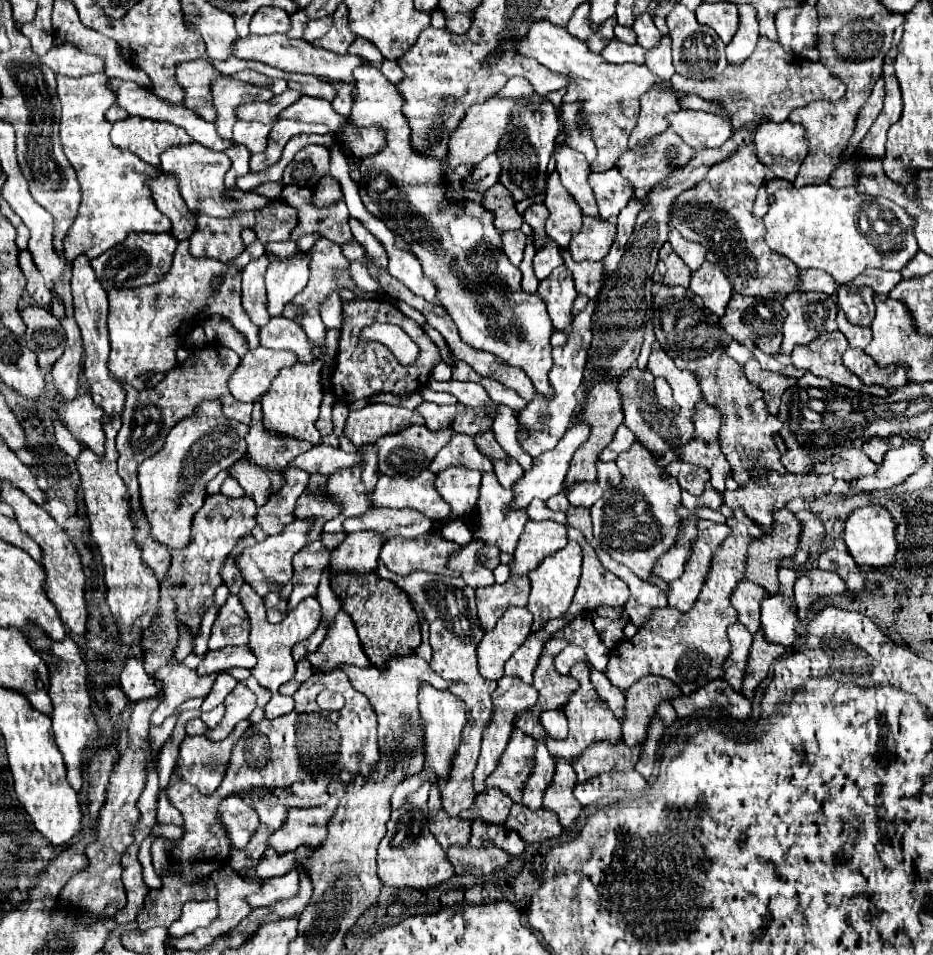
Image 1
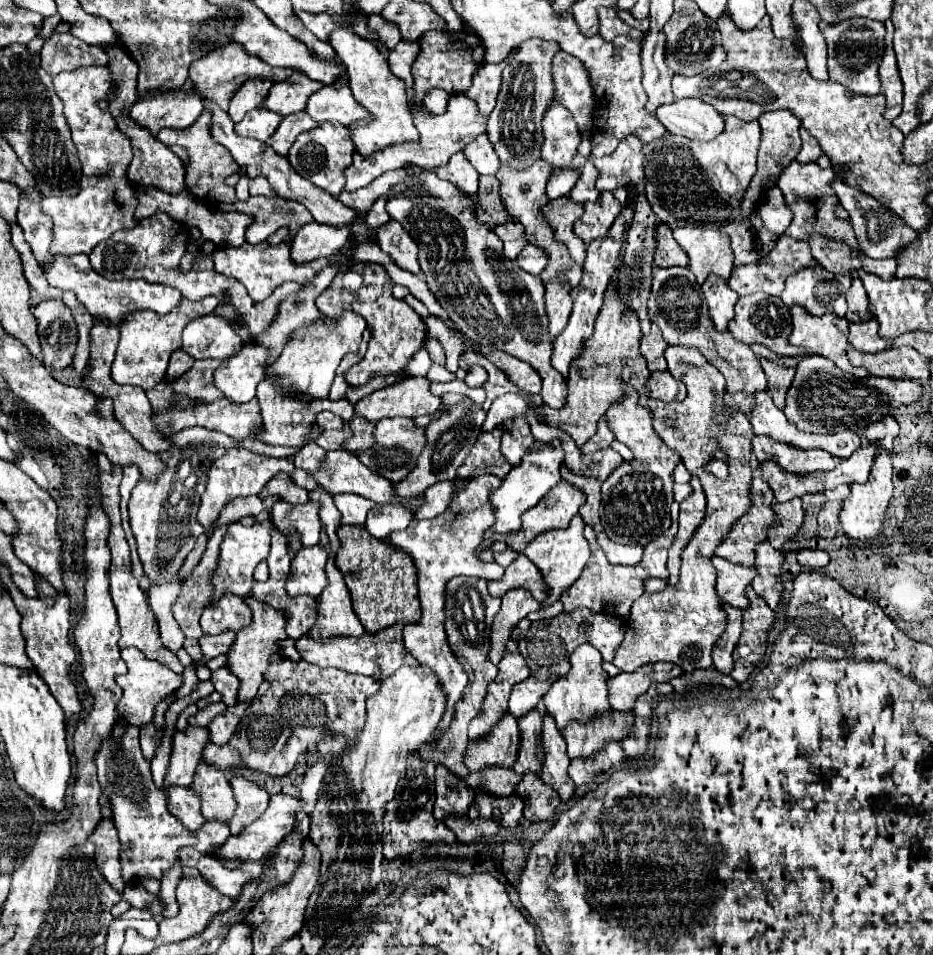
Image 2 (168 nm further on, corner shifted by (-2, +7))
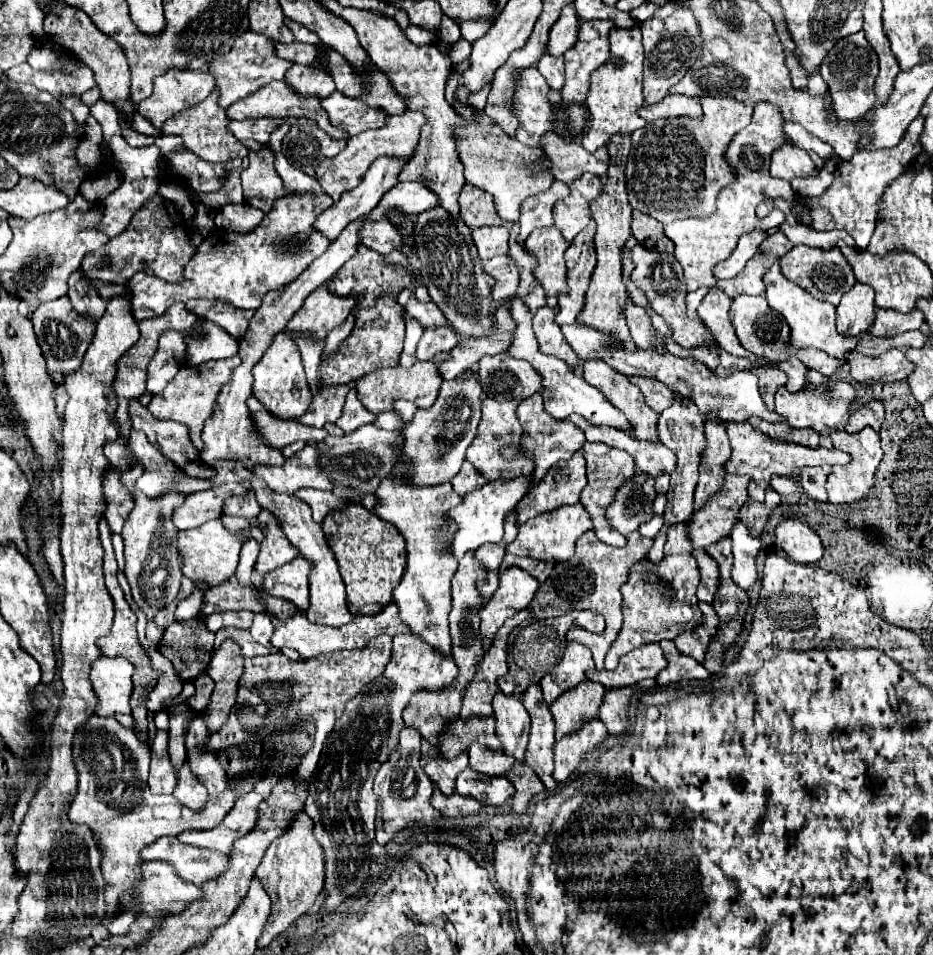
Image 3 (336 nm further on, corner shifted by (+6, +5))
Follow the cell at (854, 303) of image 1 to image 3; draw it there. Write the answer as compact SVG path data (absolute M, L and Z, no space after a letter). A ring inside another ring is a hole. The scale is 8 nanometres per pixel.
M866 284L854 288L836 306L836 322L842 334L858 336L868 330L874 318L874 290Z

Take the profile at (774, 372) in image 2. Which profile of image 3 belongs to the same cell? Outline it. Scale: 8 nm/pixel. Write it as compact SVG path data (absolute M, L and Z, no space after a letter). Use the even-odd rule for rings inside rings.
M766 366L752 368L752 372L760 380L760 394L762 394L764 404L768 406L768 410L774 410L774 394L780 386L786 384L786 374L778 368L766 368Z

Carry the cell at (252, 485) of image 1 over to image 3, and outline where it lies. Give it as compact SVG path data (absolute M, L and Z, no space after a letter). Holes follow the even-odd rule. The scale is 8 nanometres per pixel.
M254 478L250 484L252 484L252 490L256 494L258 504L264 510L270 510L274 516L280 516L282 532L286 534L286 538L300 550L300 554L306 560L310 560L314 564L314 570L310 574L310 608L304 612L306 618L310 622L314 622L314 624L326 624L326 626L344 626L344 624L352 622L354 616L350 614L350 610L346 606L344 582L340 578L336 558L334 558L332 550L328 548L328 544L324 540L322 526L312 520L310 506L306 502L302 502L300 498L292 496L292 494L276 494L276 492L272 492L268 488L268 484L262 482L260 478Z

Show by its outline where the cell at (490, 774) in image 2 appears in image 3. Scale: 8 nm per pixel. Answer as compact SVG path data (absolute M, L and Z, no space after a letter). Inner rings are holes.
M478 742L468 748L470 768L478 770L484 776L506 776L506 772L514 766L512 758L506 754L492 754L492 750L484 750Z

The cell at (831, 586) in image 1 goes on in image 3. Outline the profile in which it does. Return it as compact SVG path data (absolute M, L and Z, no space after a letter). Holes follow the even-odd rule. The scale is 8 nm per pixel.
M800 520L780 522L776 528L776 540L788 558L798 564L816 564L824 554L818 534Z

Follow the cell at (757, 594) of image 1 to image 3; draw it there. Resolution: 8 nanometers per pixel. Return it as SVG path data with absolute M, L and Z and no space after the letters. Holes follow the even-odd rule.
M694 550L692 556L696 558L698 568L700 568L698 600L712 604L720 586L720 568L716 566L716 560L706 554L706 550Z

